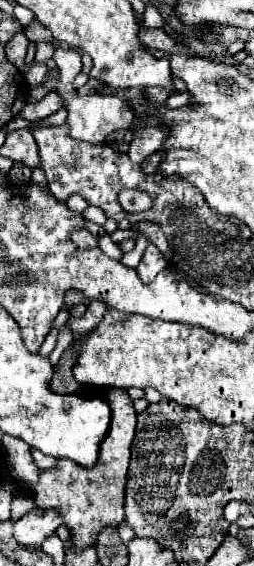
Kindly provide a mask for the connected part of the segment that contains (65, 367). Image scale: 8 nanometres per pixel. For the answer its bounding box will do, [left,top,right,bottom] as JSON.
[50,348,90,394]

